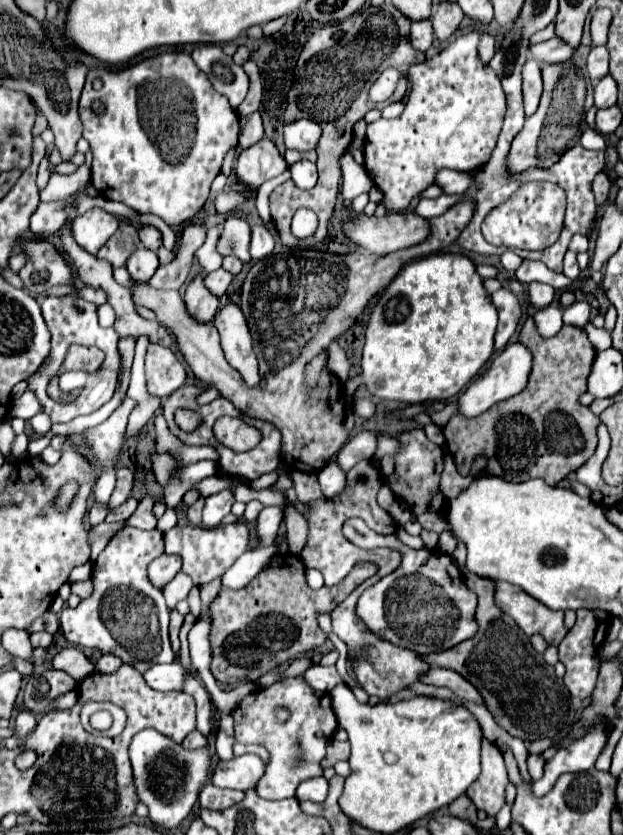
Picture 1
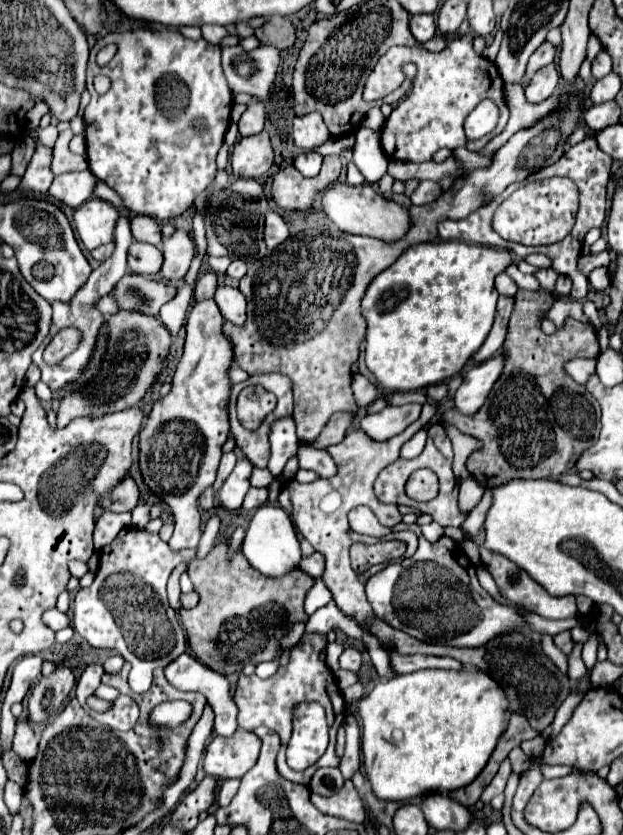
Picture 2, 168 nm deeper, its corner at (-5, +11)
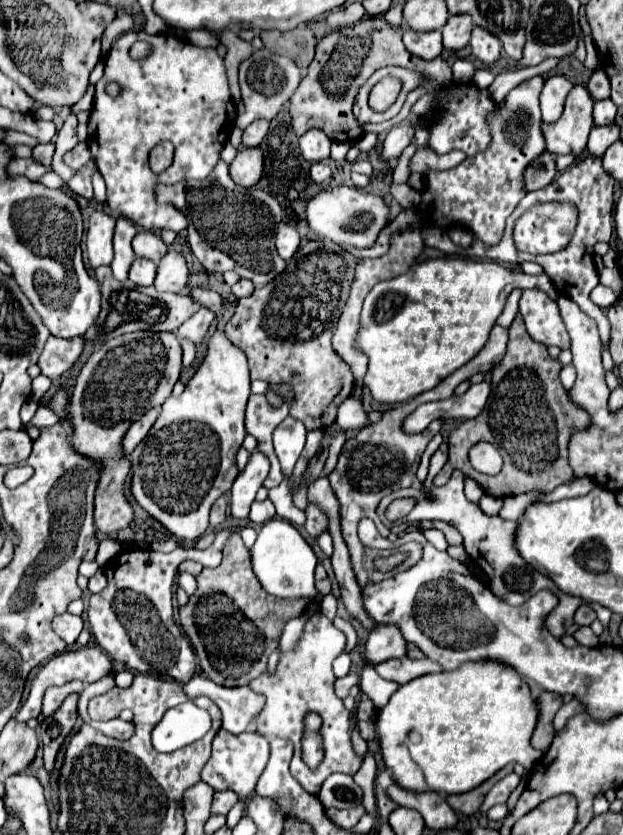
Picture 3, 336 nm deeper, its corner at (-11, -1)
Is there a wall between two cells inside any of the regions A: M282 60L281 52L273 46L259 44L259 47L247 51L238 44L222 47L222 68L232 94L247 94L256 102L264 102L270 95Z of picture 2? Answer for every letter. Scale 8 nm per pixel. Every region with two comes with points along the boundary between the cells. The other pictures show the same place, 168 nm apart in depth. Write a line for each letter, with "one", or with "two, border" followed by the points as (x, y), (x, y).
A: one

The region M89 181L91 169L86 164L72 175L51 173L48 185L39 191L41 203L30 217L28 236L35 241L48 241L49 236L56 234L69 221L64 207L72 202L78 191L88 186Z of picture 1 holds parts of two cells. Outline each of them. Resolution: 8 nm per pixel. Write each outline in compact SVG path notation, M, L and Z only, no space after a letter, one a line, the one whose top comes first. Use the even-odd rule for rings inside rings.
M84 164L78 167L78 171L72 175L51 173L48 185L39 191L41 203L60 202L73 198L79 191L85 189L91 181L91 169Z
M71 197L60 202L40 203L29 222L28 236L35 241L48 241L60 227L69 221L64 207L72 202Z

